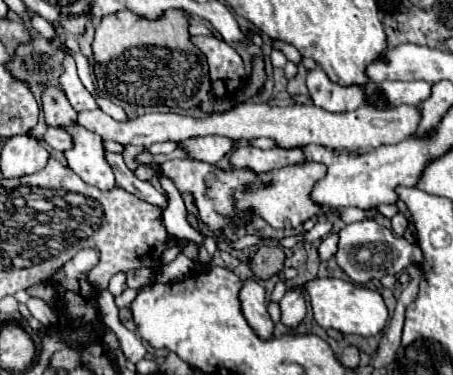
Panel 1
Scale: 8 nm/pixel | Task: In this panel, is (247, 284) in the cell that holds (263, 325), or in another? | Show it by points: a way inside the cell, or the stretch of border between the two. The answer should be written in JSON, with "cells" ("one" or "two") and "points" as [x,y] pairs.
{"cells":"one","points":[[250,313]]}

